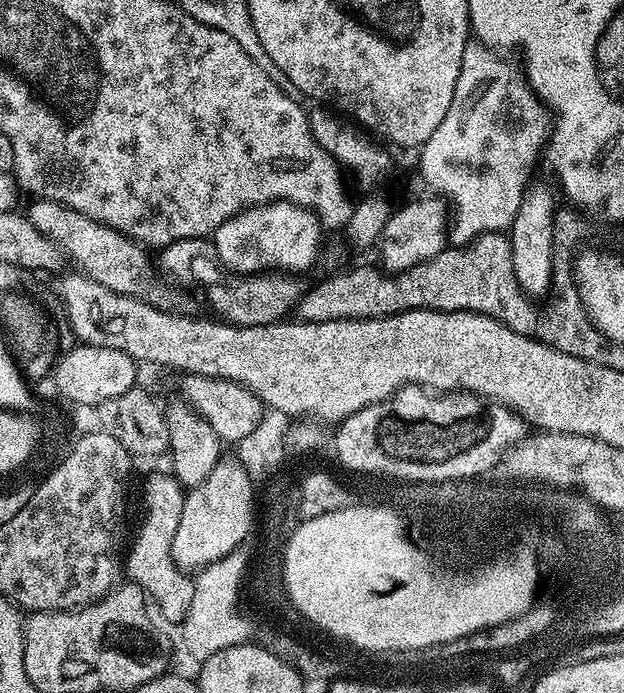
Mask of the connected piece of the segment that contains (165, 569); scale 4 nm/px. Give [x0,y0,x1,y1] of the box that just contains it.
[126,474,194,626]

